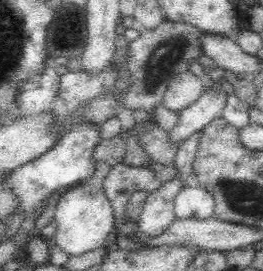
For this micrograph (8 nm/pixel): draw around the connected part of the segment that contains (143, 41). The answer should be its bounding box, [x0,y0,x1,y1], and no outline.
[123,21,227,112]

